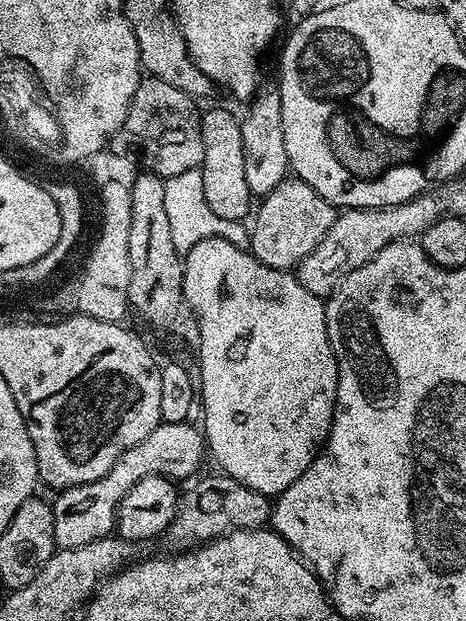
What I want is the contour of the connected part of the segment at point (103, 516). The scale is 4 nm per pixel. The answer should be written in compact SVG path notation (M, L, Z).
M160 423L137 447L129 447L113 463L113 467L101 479L93 483L81 483L68 489L58 490L54 498L53 531L55 543L61 549L76 549L93 543L102 537L112 536L117 525L119 504L138 481L146 477L165 477L176 483L182 483L186 477L194 478L199 464L205 461L205 438L191 423Z

